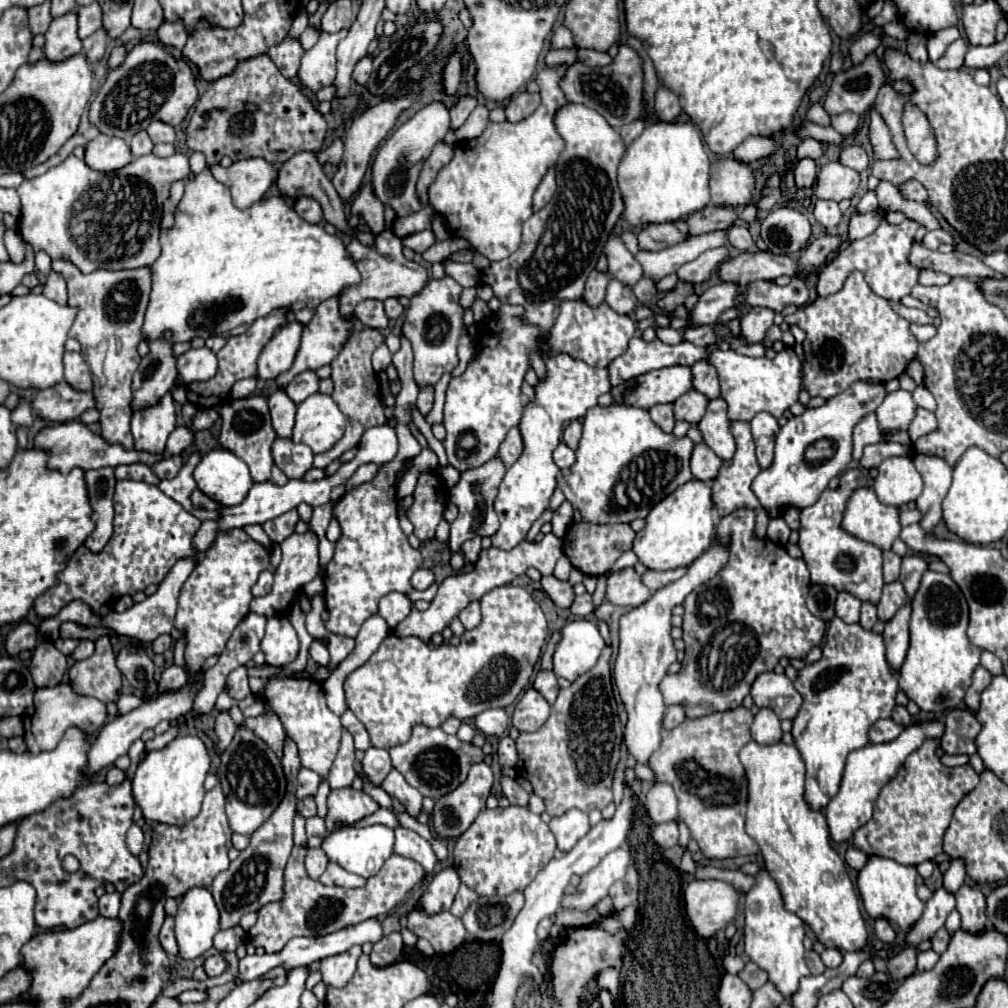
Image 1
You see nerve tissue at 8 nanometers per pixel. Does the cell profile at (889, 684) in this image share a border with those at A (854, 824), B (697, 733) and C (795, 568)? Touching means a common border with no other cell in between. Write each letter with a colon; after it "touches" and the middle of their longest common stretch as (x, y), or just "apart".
A: touches (842, 773)
B: apart
C: touches (824, 635)

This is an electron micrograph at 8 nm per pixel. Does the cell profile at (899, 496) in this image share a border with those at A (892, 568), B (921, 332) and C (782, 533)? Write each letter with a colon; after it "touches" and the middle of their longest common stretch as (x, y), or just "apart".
A: apart
B: apart
C: apart

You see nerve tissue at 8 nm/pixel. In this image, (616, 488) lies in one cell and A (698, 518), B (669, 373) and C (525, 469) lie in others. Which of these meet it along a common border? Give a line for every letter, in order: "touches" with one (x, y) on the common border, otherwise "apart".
A: touches (667, 495)
B: touches (630, 405)
C: touches (588, 409)

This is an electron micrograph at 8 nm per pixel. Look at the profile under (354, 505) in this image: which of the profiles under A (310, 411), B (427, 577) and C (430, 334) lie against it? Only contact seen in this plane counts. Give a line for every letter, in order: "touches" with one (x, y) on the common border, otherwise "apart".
A: apart
B: touches (410, 578)
C: touches (413, 358)

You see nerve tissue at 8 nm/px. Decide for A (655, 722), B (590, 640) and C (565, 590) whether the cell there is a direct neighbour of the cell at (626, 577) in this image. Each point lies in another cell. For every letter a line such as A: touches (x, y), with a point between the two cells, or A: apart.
A: touches (642, 602)
B: apart
C: apart

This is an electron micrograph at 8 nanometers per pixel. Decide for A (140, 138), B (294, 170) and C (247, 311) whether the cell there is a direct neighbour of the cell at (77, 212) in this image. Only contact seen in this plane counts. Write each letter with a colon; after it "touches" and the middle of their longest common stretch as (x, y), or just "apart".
A: touches (143, 155)
B: apart
C: touches (159, 246)

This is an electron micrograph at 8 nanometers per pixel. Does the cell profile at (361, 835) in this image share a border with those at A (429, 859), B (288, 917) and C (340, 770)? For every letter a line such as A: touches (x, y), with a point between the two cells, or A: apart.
A: touches (394, 840)
B: touches (380, 868)
C: apart

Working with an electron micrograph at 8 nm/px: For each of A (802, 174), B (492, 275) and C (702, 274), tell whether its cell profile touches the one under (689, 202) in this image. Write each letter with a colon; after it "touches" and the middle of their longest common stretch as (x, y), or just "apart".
A: apart
B: touches (618, 183)
C: apart

